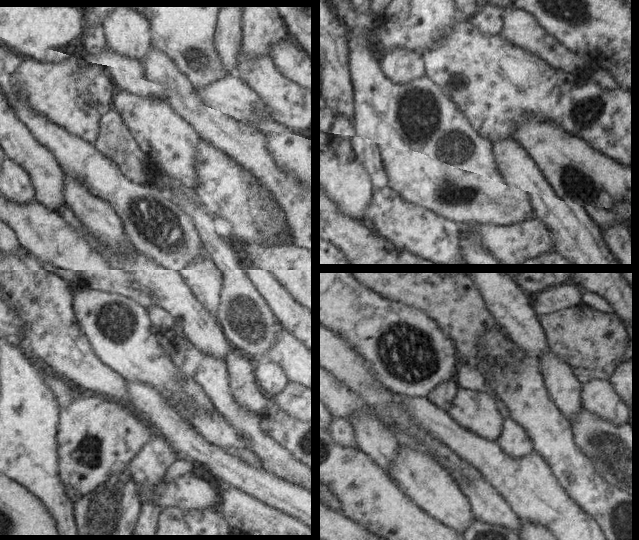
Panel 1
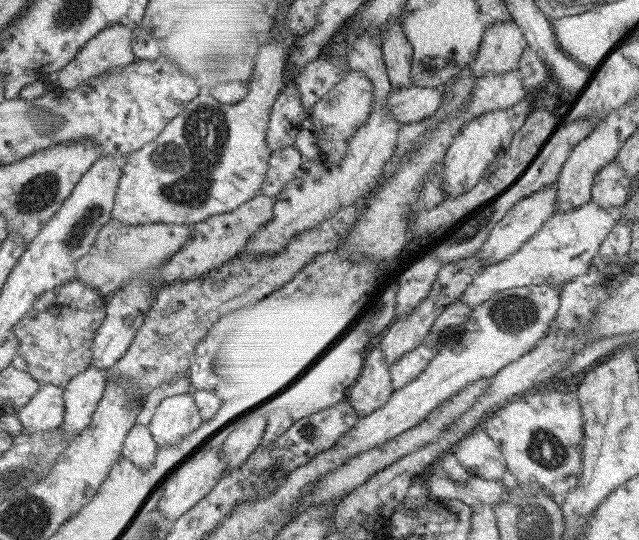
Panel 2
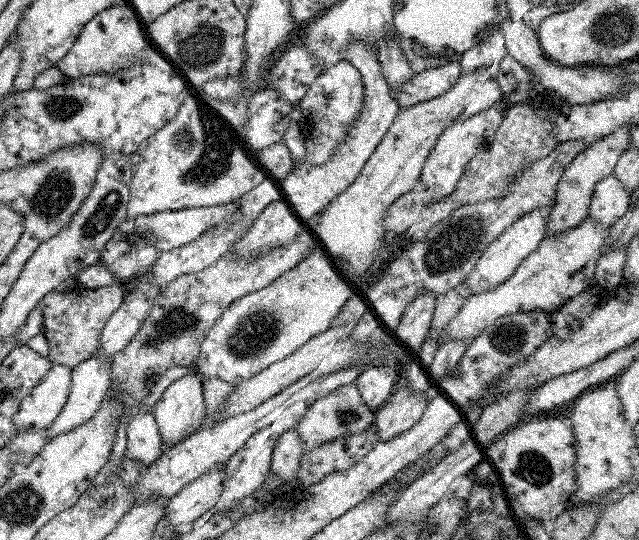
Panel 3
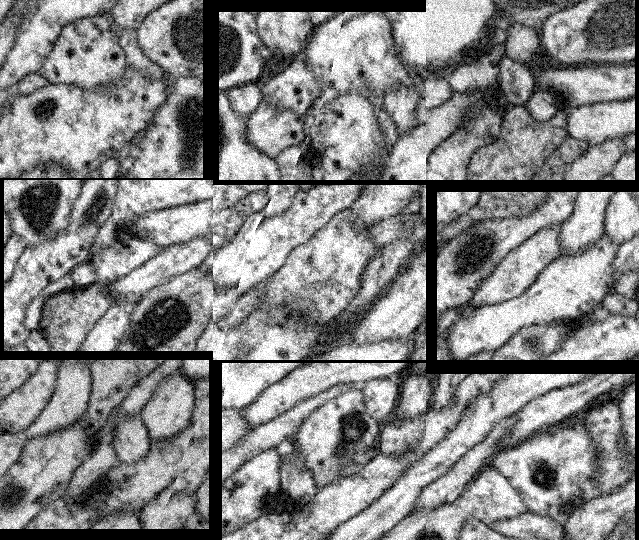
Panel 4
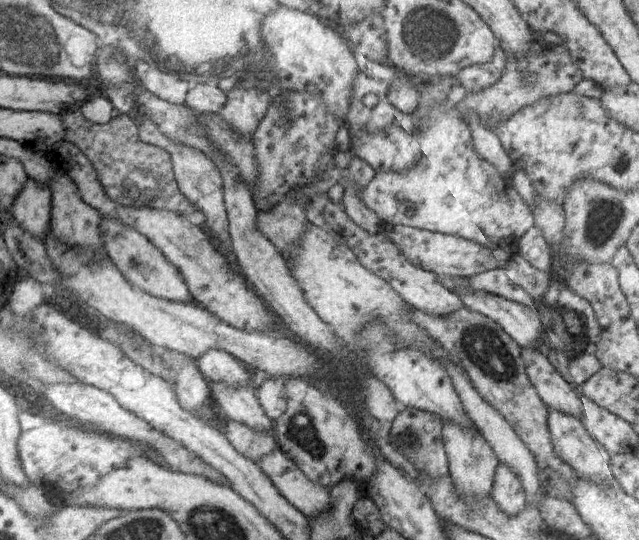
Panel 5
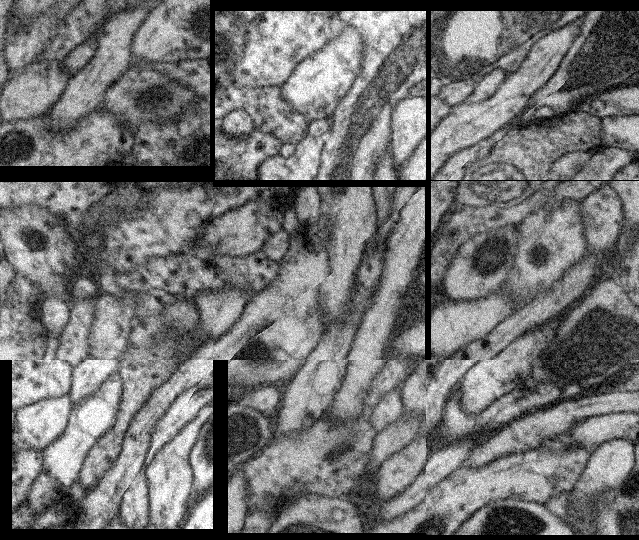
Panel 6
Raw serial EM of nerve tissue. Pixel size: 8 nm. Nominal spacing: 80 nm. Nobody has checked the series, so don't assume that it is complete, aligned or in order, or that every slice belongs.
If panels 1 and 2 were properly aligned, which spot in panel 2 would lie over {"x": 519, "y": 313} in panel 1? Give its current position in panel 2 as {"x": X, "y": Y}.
{"x": 122, "y": 315}

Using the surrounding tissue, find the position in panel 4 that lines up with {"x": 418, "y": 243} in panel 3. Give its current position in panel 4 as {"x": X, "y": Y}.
{"x": 441, "y": 249}

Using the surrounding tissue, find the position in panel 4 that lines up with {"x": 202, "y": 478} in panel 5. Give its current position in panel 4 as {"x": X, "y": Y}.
{"x": 436, "y": 499}

